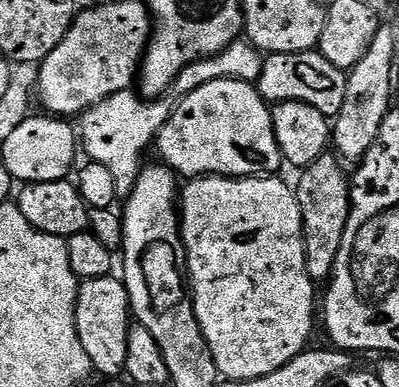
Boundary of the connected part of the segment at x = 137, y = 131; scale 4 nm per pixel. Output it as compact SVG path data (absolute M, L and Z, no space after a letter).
M239 40L221 50L219 54L188 64L161 97L147 100L141 93L129 89L100 100L100 104L85 110L76 122L81 149L83 151L86 149L85 157L96 164L104 164L104 168L108 168L116 184L118 198L122 200L129 198L144 165L142 153L149 146L151 149L155 145L158 133L169 120L174 107L184 101L189 94L196 92L196 88L212 80L235 78L241 82L257 83L263 61L263 51L257 50L248 40Z

